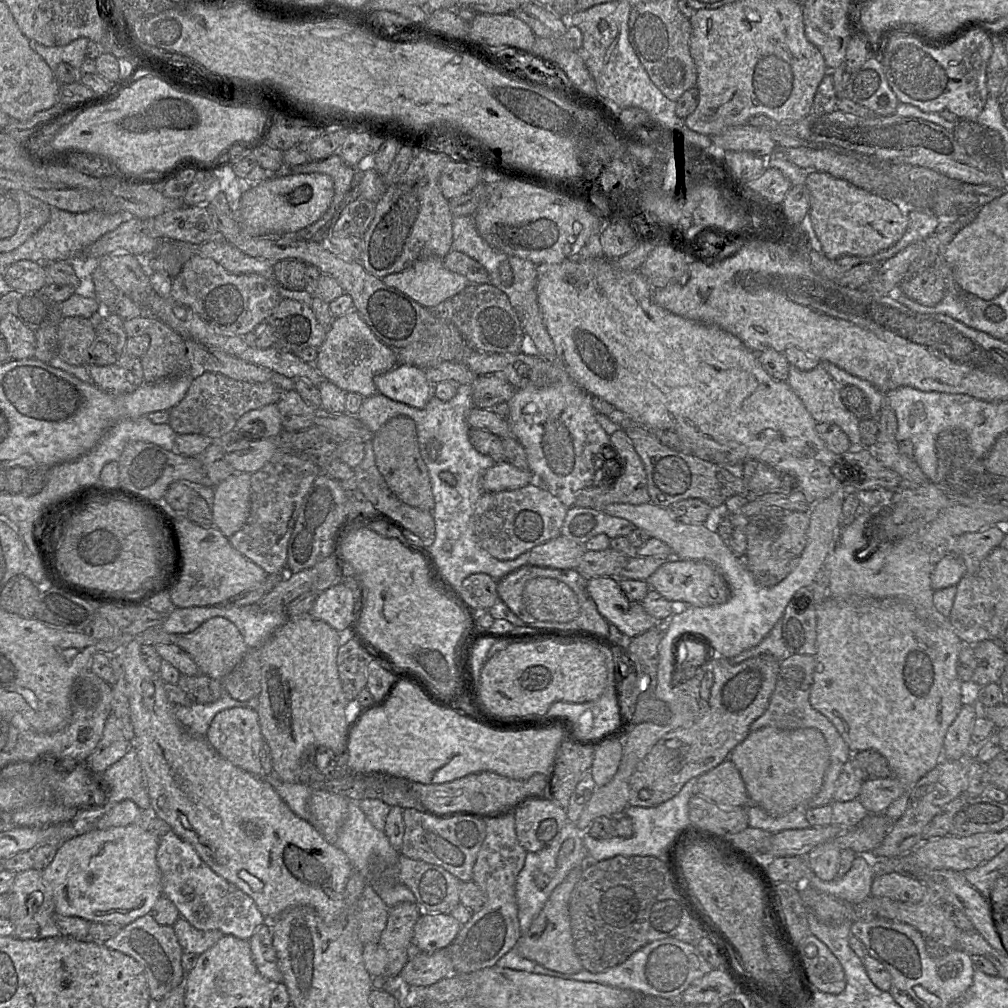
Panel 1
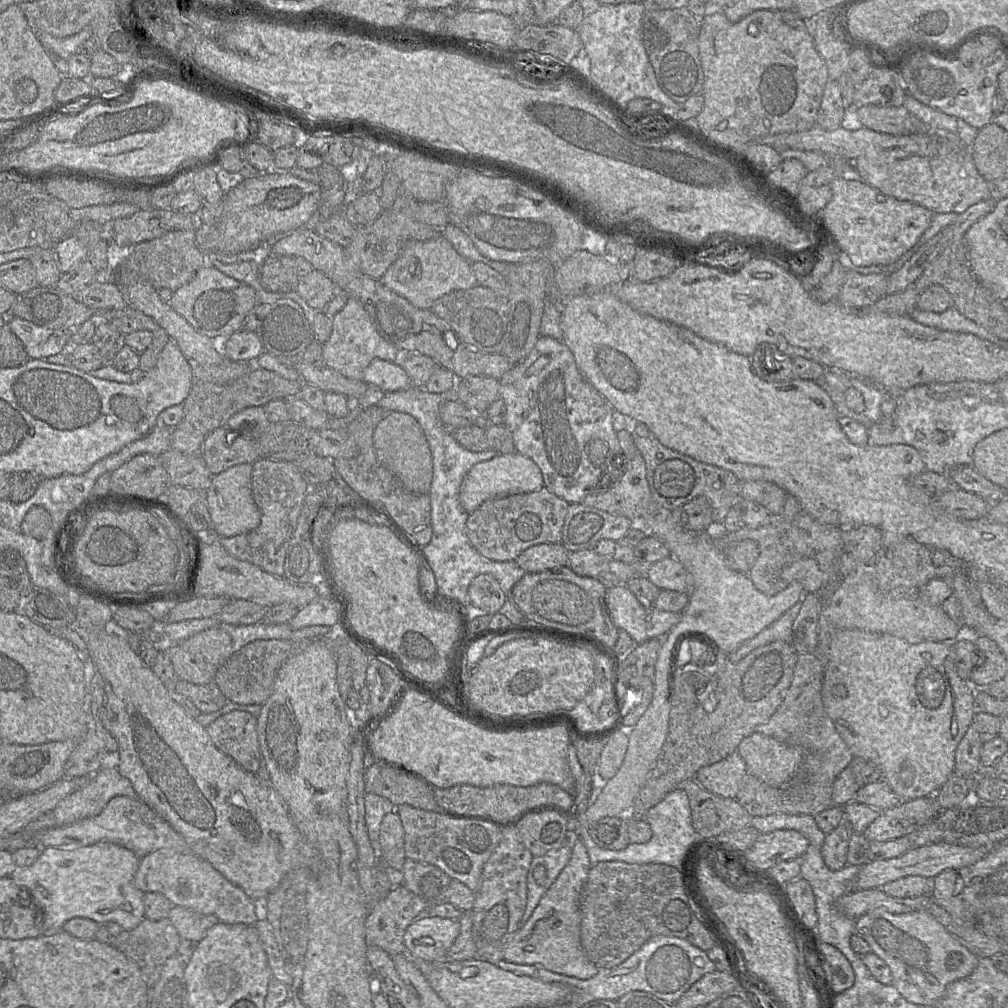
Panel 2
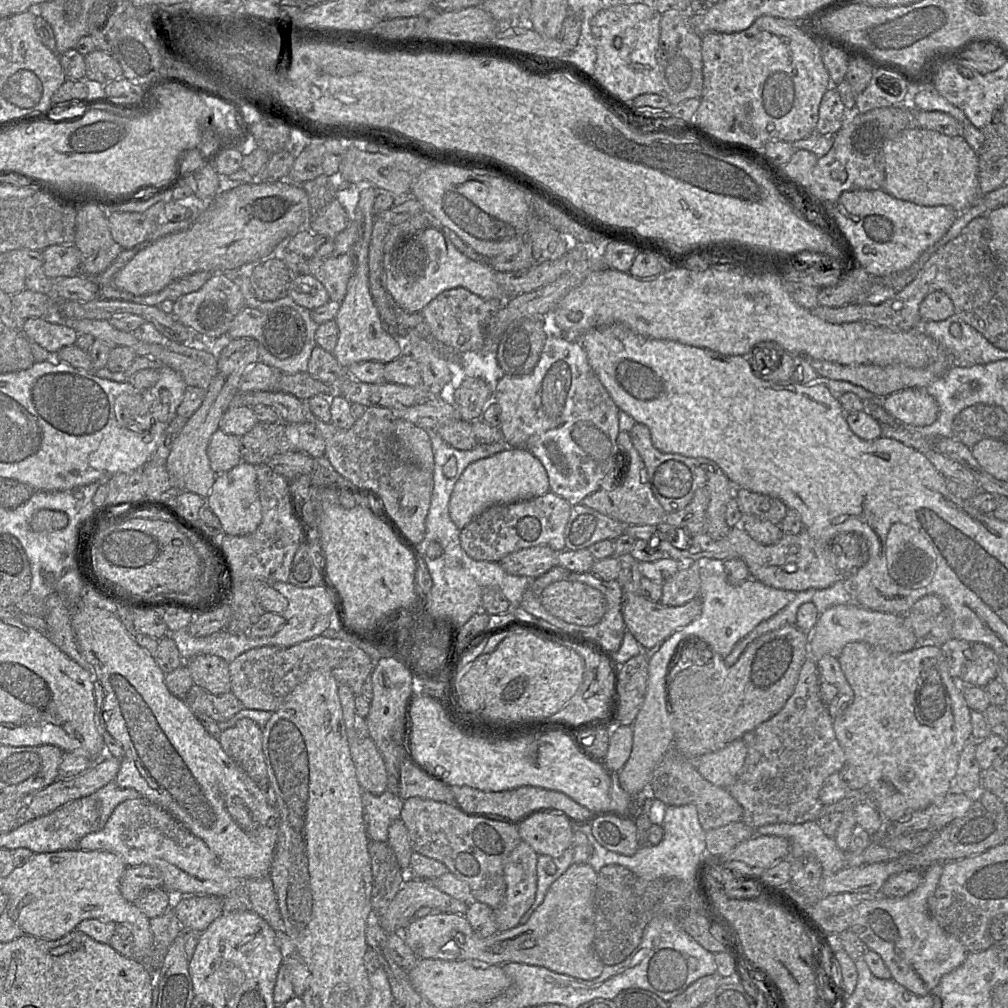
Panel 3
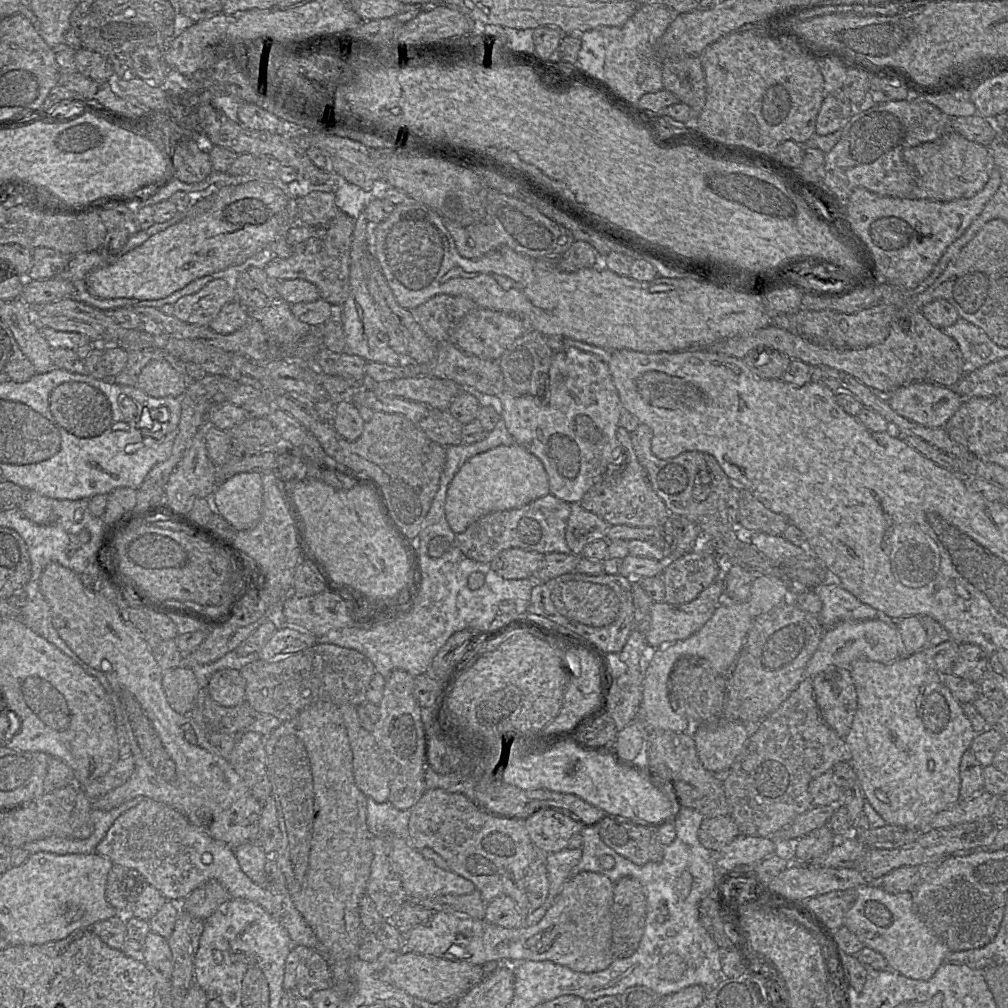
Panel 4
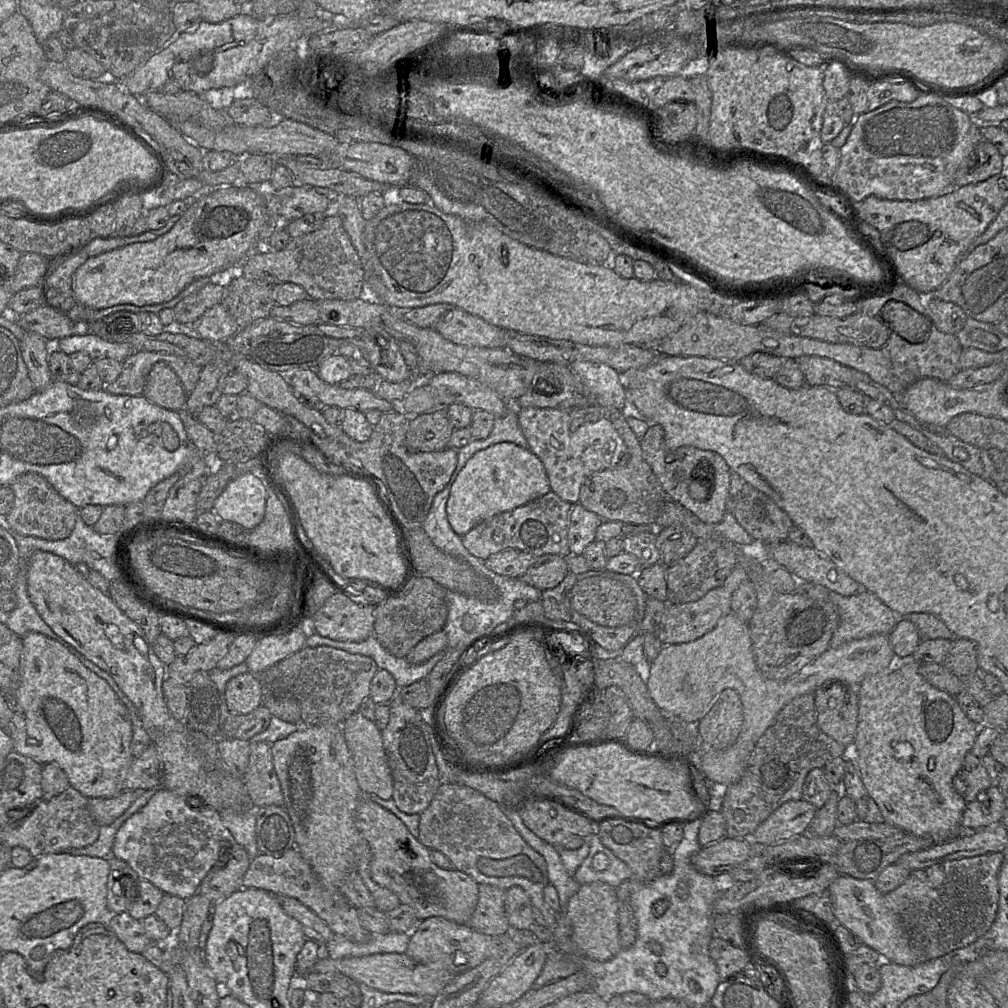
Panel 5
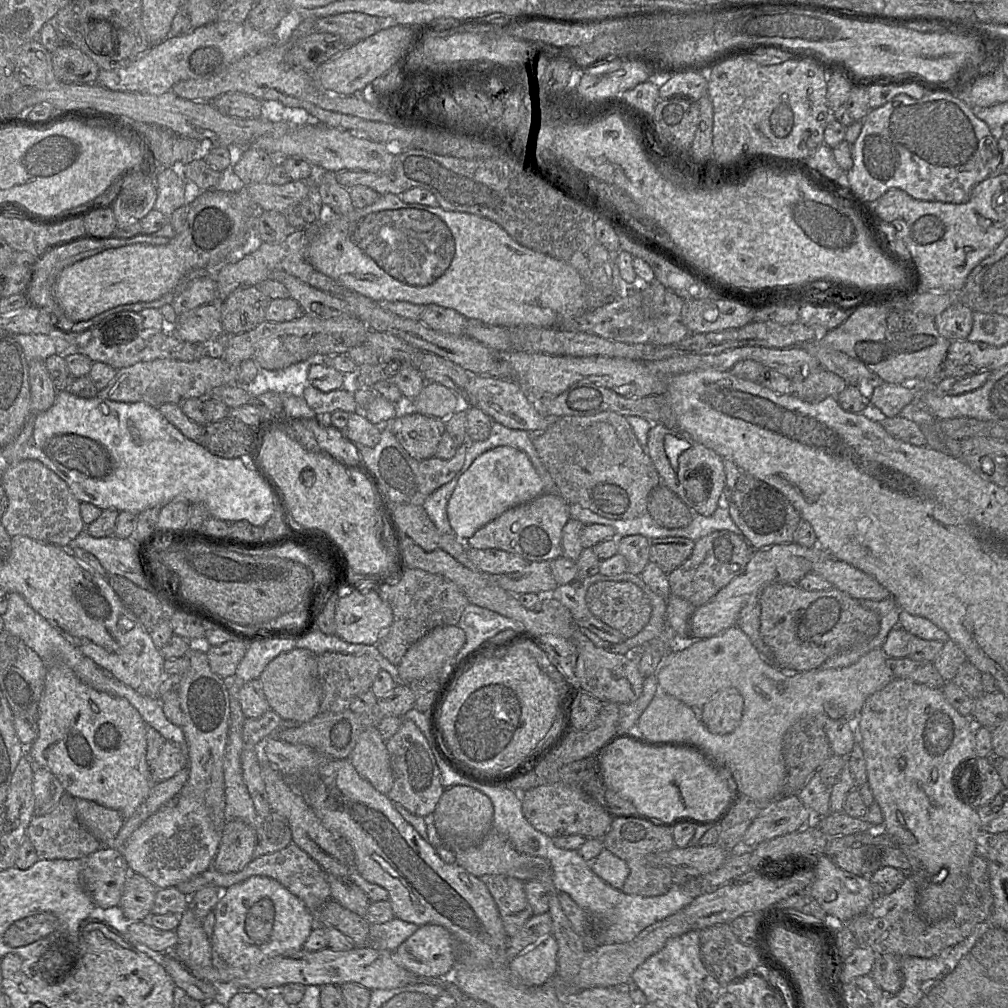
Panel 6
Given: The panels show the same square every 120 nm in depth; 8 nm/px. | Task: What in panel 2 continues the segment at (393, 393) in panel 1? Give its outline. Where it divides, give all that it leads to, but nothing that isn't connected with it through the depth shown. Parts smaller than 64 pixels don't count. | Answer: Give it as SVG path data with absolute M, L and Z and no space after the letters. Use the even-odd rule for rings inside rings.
M375 358L365 369L363 381L384 392L402 391L412 386L400 365L379 358Z

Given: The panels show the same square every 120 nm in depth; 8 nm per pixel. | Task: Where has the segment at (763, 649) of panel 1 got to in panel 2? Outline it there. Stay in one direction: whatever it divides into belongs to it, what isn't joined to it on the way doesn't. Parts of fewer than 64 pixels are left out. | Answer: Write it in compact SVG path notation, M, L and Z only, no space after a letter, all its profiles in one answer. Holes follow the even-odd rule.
M802 599L789 608L780 618L761 631L758 635L742 643L734 652L728 654L732 663L738 663L754 649L775 641L791 644L792 625L802 606Z

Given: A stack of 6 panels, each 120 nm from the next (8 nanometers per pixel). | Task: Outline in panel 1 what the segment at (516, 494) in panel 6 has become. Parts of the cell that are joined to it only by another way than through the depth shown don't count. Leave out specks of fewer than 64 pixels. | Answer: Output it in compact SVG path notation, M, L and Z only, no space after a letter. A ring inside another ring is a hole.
M508 461L495 463L483 475L483 489L486 492L516 490L534 482L530 470L521 470Z

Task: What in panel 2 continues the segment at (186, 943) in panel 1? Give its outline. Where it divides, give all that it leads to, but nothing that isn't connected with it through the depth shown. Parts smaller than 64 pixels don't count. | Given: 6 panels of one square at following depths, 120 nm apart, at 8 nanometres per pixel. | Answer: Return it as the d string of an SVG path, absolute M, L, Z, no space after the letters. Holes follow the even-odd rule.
M174 905L167 917L177 929L181 939L199 942L208 929L219 920L215 915L202 915L185 907Z

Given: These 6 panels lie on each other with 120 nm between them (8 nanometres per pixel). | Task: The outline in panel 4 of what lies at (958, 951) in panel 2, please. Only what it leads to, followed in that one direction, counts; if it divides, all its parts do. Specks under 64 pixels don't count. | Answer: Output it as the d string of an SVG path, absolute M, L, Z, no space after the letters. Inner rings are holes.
M867 883L855 890L856 899L844 915L844 926L856 934L864 946L879 952L890 969L911 979L932 978L950 950L916 912L912 893L888 893L877 883Z

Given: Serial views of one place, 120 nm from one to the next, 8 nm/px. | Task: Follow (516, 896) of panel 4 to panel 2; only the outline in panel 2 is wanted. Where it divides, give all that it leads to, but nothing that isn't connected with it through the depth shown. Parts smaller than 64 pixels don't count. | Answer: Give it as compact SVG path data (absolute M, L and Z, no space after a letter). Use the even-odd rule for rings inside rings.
M407 804L396 806L395 812L402 822L407 859L437 866L473 893L479 890L483 866L499 844L504 828L482 819L457 817L451 812L430 812Z

